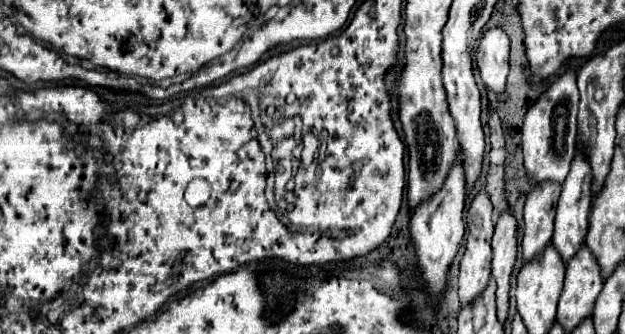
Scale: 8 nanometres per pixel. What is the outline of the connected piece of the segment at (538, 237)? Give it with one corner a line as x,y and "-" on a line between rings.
540,183
528,193
524,207
522,255
530,261
550,243
554,233
554,215
560,197
560,183

